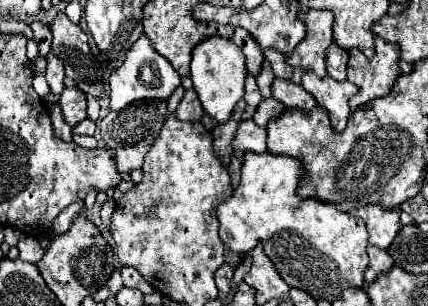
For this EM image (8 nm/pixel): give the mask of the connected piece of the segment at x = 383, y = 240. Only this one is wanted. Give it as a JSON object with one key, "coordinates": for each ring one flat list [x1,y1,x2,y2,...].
{"coordinates":[[365,205,361,209,351,211,351,215,357,215,367,223,369,243,381,249,387,249,401,229,397,209,383,209,381,205]]}

